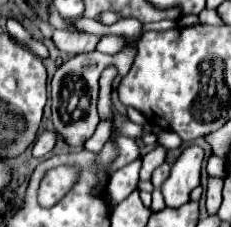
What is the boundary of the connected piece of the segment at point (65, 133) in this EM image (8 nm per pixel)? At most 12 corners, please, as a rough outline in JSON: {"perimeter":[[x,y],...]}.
{"perimeter":[[137,45],[75,55],[51,79],[55,131],[81,147],[99,123],[97,79]]}

